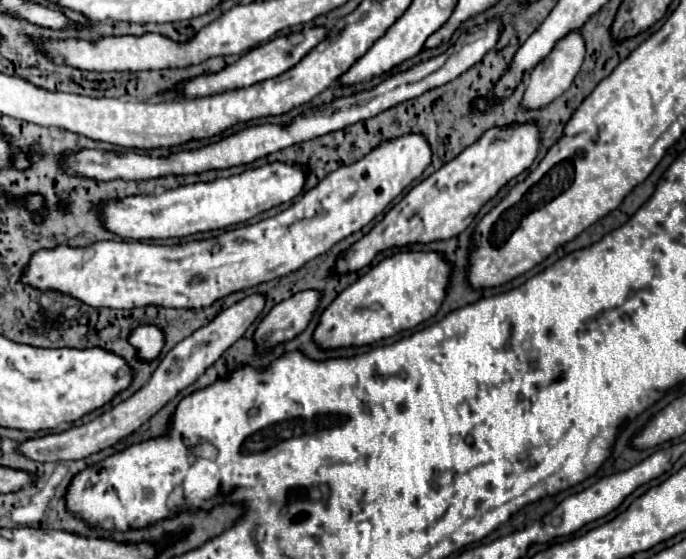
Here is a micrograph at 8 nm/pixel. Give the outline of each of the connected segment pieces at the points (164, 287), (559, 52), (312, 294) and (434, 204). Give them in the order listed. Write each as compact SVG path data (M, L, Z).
M410 132L392 140L382 140L362 160L348 166L340 166L338 170L328 174L316 188L308 190L298 202L294 202L290 208L282 210L274 218L266 218L252 226L224 232L222 236L216 238L186 242L180 246L156 246L156 244L142 244L130 240L122 242L104 240L104 242L94 242L92 246L86 248L72 248L72 246L56 246L48 250L44 248L32 254L30 262L26 264L20 276L20 282L24 286L44 292L52 290L60 294L70 294L72 298L78 298L80 302L94 308L140 308L148 304L168 306L168 308L204 308L216 302L220 296L228 296L236 290L244 290L260 282L286 276L292 270L304 266L308 260L330 250L342 238L362 230L378 214L382 214L384 208L396 196L400 196L406 186L410 186L416 178L420 178L430 164L432 164L432 148L424 134Z
M572 30L568 32L562 40L558 40L558 44L552 48L552 52L540 62L536 64L536 68L528 74L528 86L524 92L524 108L542 108L548 102L552 102L554 98L558 98L564 90L568 90L568 86L572 84L574 76L578 74L582 60L586 54L586 42L580 34L580 30Z
M302 290L276 304L260 322L254 340L260 344L260 348L272 348L278 342L296 338L308 326L320 302L322 294L318 290Z
M538 122L510 124L486 130L474 144L464 148L454 160L446 162L438 172L414 186L362 240L358 240L338 262L338 272L352 272L368 266L372 258L392 246L406 246L412 242L432 242L458 236L466 230L480 208L492 200L512 178L526 172L540 150Z

